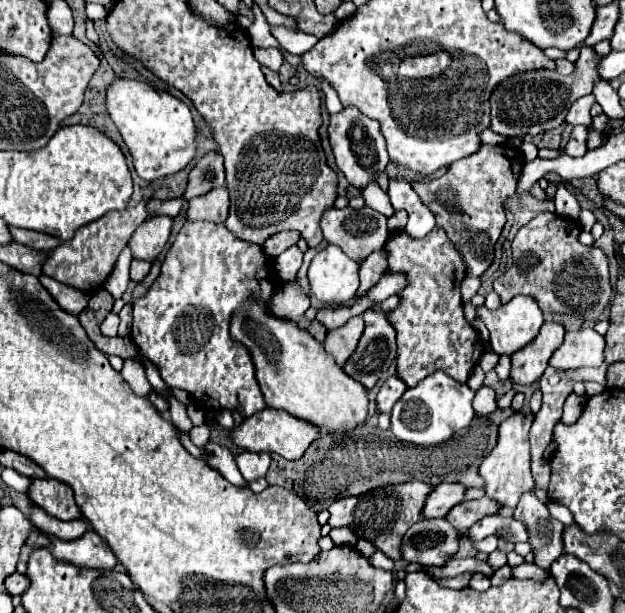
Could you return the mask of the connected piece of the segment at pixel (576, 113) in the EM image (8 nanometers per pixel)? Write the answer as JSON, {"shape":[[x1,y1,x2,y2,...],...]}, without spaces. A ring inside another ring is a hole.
{"shape":[[593,94,584,96,584,98,578,98,568,116,566,116,566,122,572,122,572,124,584,124,584,126,590,126,592,118,590,118,590,110,593,104,596,102]]}

